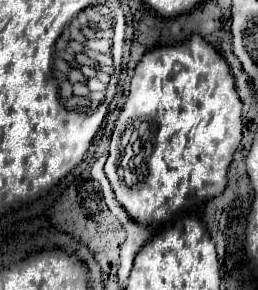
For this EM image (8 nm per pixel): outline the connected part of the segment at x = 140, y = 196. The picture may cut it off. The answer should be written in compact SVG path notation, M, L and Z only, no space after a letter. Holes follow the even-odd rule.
M190 39L180 45L172 45L166 47L159 47L150 50L142 57L142 61L136 65L134 69L134 75L132 75L132 81L130 81L130 91L128 91L128 97L126 97L126 103L118 115L120 123L114 125L114 131L112 131L112 137L110 137L110 155L108 155L108 161L104 165L104 171L106 171L106 177L114 189L114 195L116 195L116 201L122 203L122 207L128 211L128 215L132 219L136 219L138 223L144 223L144 225L150 225L150 223L162 223L162 221L168 221L172 219L184 205L186 197L190 193L194 193L196 197L200 199L212 199L216 197L218 193L222 193L222 189L226 187L226 173L228 173L228 167L230 167L230 161L242 141L242 117L240 117L240 111L242 111L242 101L236 93L236 85L234 85L234 77L230 73L230 67L226 65L226 61L222 59L222 55L208 43L200 41L200 39ZM144 115L152 115L152 119L156 119L156 123L132 123L132 119L144 119Z

